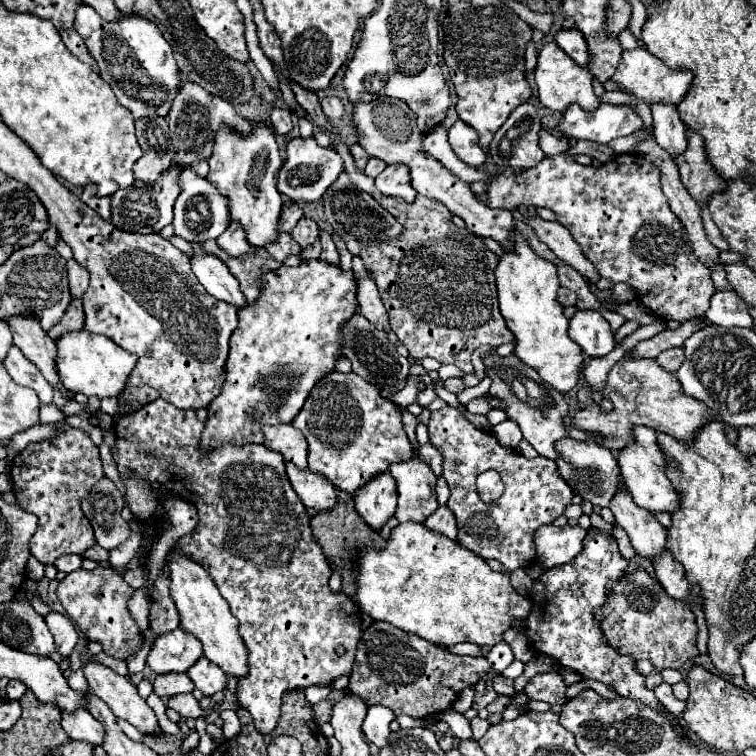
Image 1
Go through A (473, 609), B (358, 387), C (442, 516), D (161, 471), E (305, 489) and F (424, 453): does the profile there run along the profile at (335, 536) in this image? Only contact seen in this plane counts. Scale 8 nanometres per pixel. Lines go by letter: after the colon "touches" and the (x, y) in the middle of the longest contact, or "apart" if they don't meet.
A: touches (354, 565)
B: touches (345, 492)
C: apart
D: touches (320, 545)
E: touches (333, 506)
F: apart

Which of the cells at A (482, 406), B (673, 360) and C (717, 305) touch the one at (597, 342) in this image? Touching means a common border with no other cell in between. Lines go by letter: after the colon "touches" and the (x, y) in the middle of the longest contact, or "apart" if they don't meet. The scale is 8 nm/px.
A: apart
B: apart
C: apart

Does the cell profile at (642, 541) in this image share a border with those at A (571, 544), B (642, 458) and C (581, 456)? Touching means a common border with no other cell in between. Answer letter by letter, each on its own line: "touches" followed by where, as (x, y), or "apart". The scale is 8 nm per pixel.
A: apart
B: touches (638, 504)
C: touches (613, 494)

